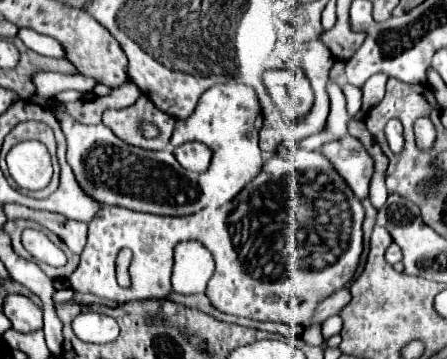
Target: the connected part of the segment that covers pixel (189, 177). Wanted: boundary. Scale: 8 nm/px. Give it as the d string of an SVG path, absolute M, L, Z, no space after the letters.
M222 83L222 85L210 87L200 97L198 109L192 113L192 117L176 121L176 129L170 139L170 143L174 147L189 141L204 143L204 137L206 137L206 145L212 147L214 157L212 157L208 171L204 171L204 173L186 171L174 159L172 151L166 151L166 149L164 151L146 151L140 147L132 147L132 145L124 143L122 139L118 139L106 125L90 127L90 125L82 125L78 121L74 121L66 113L64 103L58 103L58 101L52 103L52 111L58 117L58 123L66 135L68 165L72 167L76 181L82 185L82 191L88 197L94 197L94 201L98 201L102 205L116 205L116 207L126 207L132 211L154 213L154 215L192 215L208 205L220 207L220 205L228 203L232 197L236 197L242 191L242 187L246 183L250 183L258 175L258 171L262 167L262 151L258 147L258 131L262 129L262 111L260 111L254 89L250 89L248 85L242 85L242 83Z

